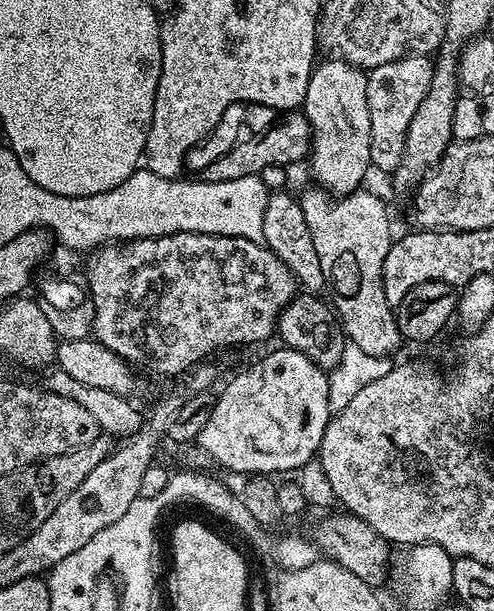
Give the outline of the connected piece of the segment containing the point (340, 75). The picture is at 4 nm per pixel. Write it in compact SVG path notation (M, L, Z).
M330 59L331 61L320 60L315 66L315 70L311 73L309 79L309 91L305 95L301 111L309 119L311 124L311 152L309 154L309 162L311 161L311 173L315 176L314 184L318 188L326 191L331 195L350 195L364 184L363 181L367 177L367 169L372 168L371 164L371 124L369 123L369 103L367 102L367 73L360 69L357 65L351 65L348 61L342 59Z

